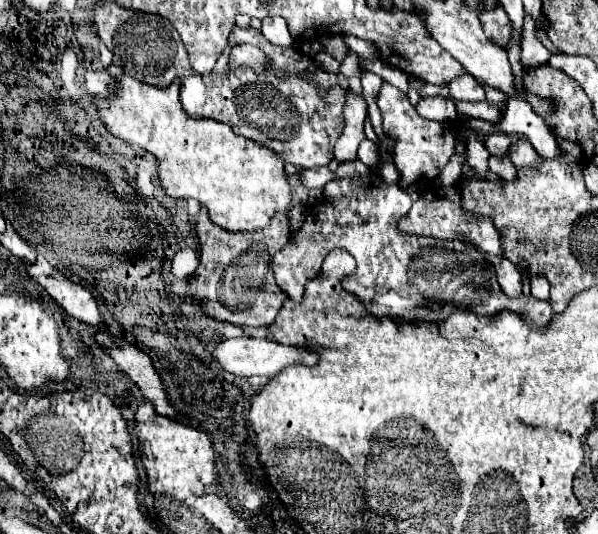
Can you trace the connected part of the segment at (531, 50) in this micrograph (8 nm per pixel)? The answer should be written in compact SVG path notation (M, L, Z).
M531 16L525 18L525 38L523 38L523 52L521 52L521 62L525 66L541 66L551 58L551 52L535 38L535 22Z

